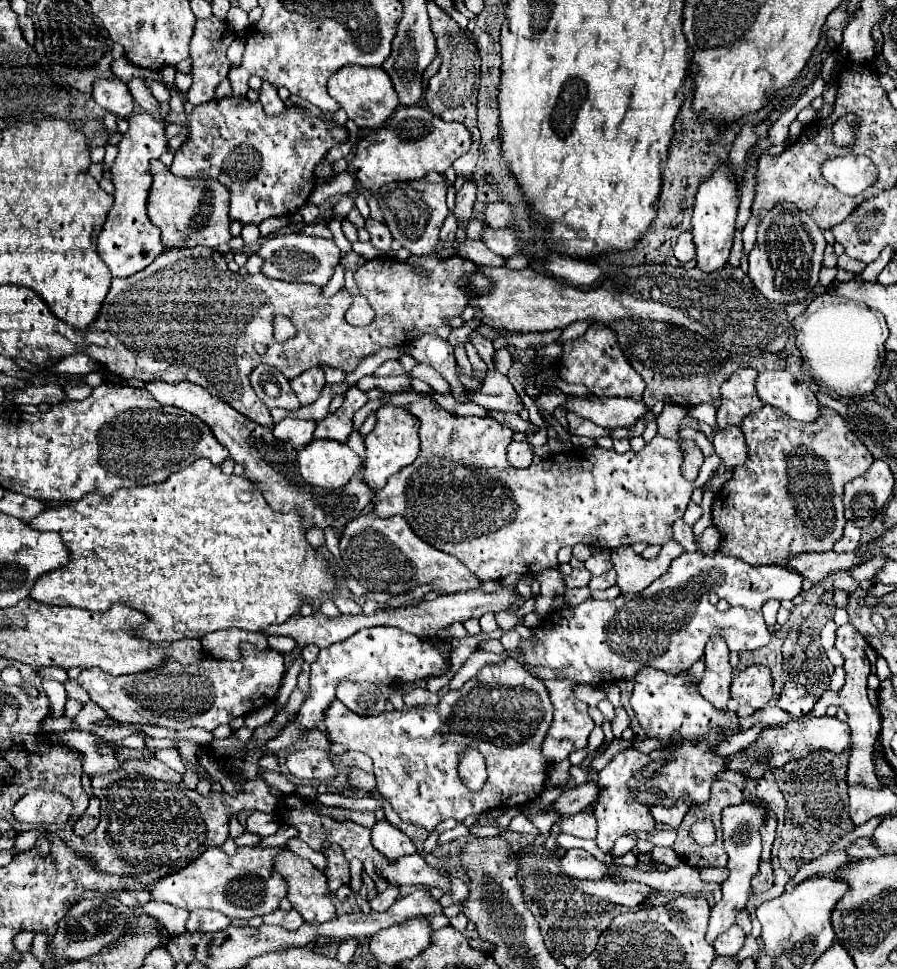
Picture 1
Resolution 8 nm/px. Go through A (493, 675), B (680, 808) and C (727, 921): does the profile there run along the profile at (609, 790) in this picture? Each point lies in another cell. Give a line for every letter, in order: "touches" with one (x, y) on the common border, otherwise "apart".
A: apart
B: touches (652, 815)
C: apart

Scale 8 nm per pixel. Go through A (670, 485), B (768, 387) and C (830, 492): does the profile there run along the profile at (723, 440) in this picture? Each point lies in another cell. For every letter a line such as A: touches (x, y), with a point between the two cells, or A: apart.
A: touches (717, 453)
B: apart
C: touches (746, 450)

